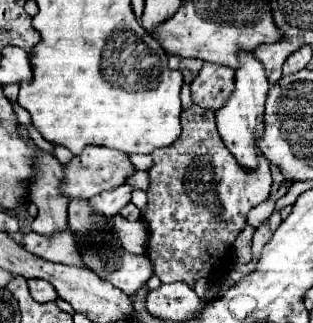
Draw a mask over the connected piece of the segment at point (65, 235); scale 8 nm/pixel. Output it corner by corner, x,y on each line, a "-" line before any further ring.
71,230
57,232
51,238
45,238
45,236
39,236
35,232
29,232
29,234
23,234
19,244
27,252
33,252
35,256
41,256
43,260
61,262
61,264
73,264
73,266
85,266
81,262
81,258
79,258
77,242
75,242

